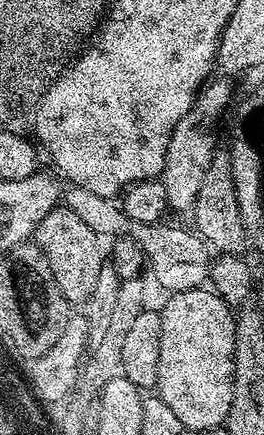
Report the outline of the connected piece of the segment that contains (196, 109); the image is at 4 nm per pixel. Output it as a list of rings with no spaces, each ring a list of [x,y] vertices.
[[[210,80],[208,84],[198,93],[195,103],[191,107],[191,111],[187,111],[187,115],[183,115],[183,119],[179,119],[179,123],[175,127],[175,131],[171,135],[171,139],[167,143],[167,159],[165,166],[160,175],[161,186],[165,188],[165,203],[170,210],[185,209],[192,210],[194,203],[199,195],[199,187],[203,187],[203,179],[207,175],[207,171],[211,167],[213,158],[218,156],[217,149],[217,128],[221,125],[221,120],[225,117],[225,112],[234,104],[233,89],[225,81]]]

